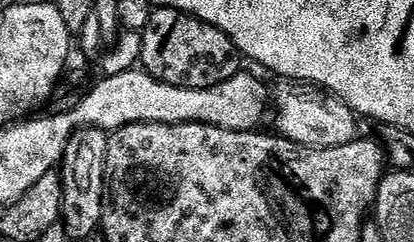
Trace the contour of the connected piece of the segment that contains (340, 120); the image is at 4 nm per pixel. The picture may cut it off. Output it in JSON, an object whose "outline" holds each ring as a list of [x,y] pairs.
{"outline":[[[288,81],[284,87],[275,88],[274,115],[276,111],[276,127],[281,139],[289,139],[303,147],[314,149],[334,149],[347,143],[356,143],[356,122],[358,116],[349,109],[336,95],[307,83]]]}

